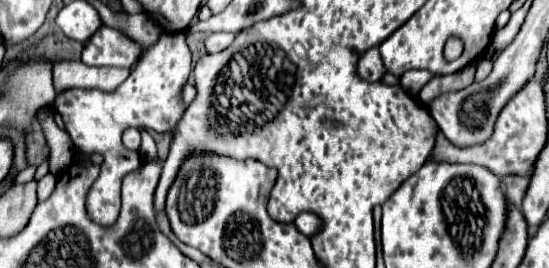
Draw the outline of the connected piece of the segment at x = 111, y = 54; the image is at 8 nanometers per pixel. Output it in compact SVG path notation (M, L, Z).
M100 26L96 34L84 44L82 50L82 62L88 66L122 66L130 68L136 60L136 54L140 48L132 44L130 40L124 40L124 36L110 28L110 26Z

